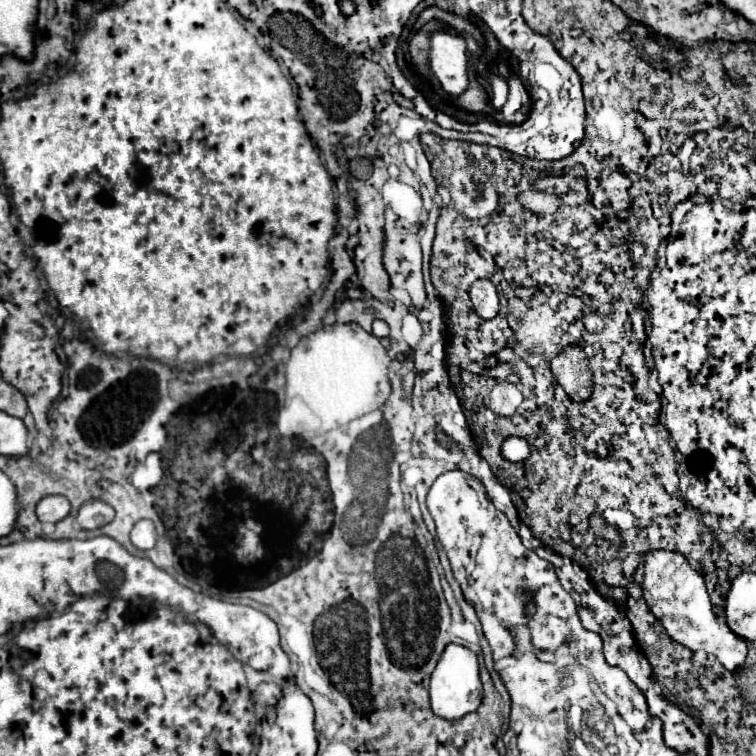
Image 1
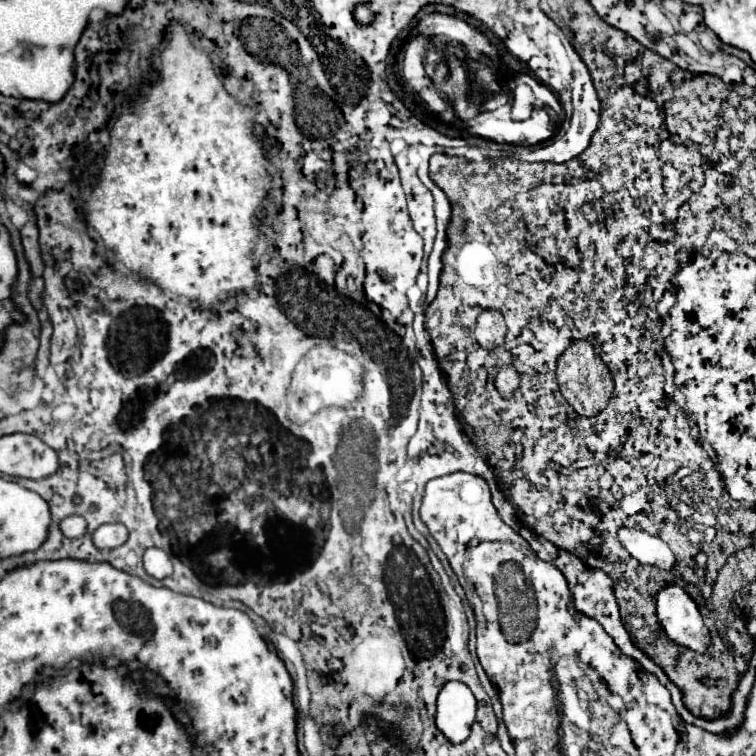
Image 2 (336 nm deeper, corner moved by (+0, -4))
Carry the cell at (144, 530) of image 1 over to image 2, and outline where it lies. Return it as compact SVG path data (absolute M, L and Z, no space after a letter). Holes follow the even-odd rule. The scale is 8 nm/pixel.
M155 547L147 549L143 555L143 563L145 563L145 571L155 579L165 579L173 573L173 565L167 553L161 549L155 549Z

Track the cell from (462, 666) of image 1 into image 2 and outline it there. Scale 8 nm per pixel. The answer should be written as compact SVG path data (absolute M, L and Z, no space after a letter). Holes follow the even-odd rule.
M449 681L443 685L437 699L437 729L453 743L459 745L469 737L475 721L475 697L465 683Z

